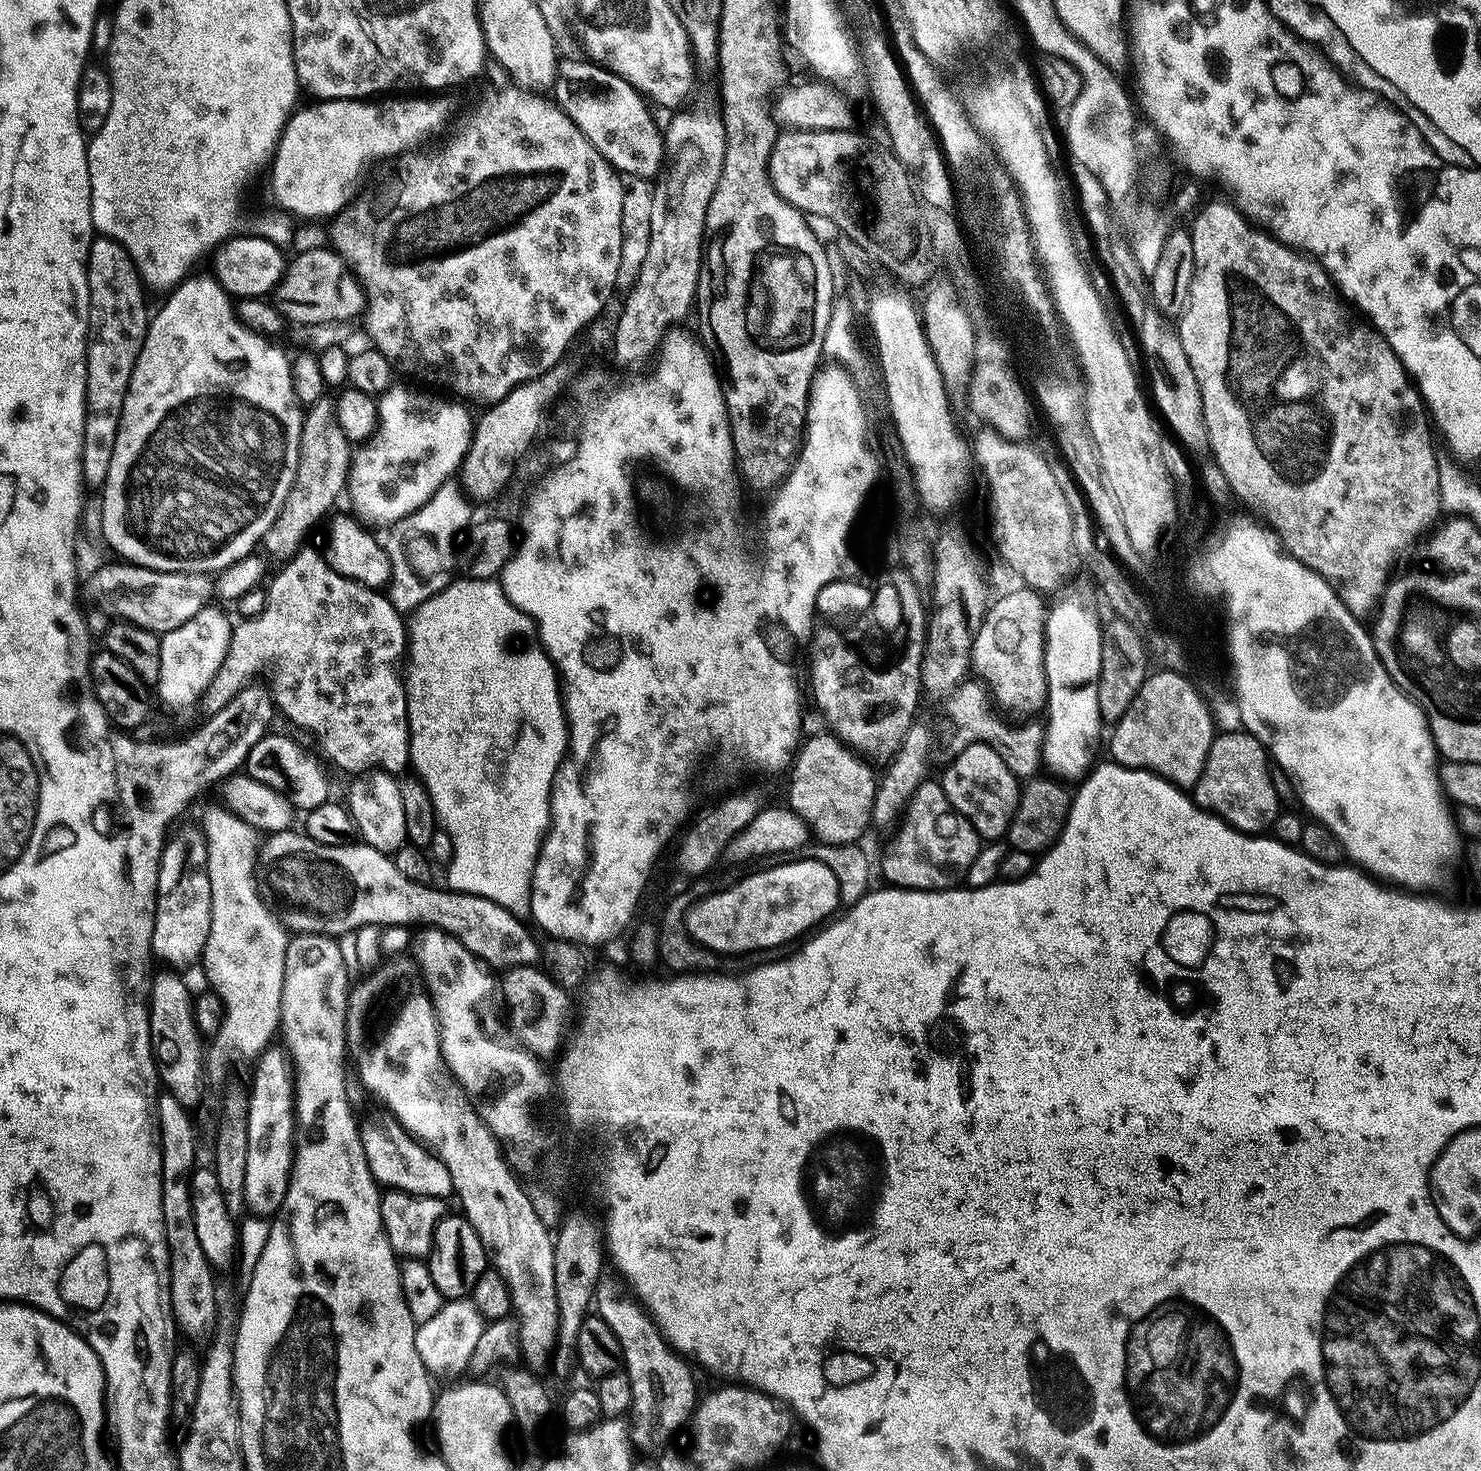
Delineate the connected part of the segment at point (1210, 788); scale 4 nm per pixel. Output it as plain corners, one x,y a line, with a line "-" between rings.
1221,731
1212,740
1202,778
1190,795
1196,805
1223,818
1231,828
1245,834
1264,834
1271,829
1282,811
1278,794
1270,783
1270,753
1264,743
1248,732

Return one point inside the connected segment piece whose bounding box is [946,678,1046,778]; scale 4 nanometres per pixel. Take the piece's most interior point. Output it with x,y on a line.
974,720

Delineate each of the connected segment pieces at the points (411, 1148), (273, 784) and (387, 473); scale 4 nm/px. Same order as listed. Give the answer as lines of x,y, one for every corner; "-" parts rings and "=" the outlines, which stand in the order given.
387,1119
370,1125
360,1134
360,1140
366,1150
366,1162
376,1183
388,1190
447,1201
453,1195
450,1170
446,1170
446,1166
435,1152
425,1148
419,1140
413,1140
395,1119
=
266,734
258,742
254,742
254,750
250,750
246,774
266,786
281,792
293,807
306,814
314,810
314,806
329,803
328,776
324,773
325,765
315,751
307,752
296,740
288,736
272,736
=
391,387
378,400
380,423
374,439
355,449
352,466
348,469
346,496
352,499
352,509
365,525
391,526
418,510
438,490
461,471
464,455
472,445
474,422
460,404
451,404
440,396
428,392
415,392
412,388

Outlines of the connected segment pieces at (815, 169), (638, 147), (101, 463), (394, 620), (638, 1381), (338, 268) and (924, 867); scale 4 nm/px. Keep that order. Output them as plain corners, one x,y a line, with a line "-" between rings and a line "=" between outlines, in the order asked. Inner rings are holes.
786,130
777,135
772,153
768,159
768,177
772,179
772,185
778,195
786,202
790,202
797,210
805,214
822,214
822,218
830,218
830,222
834,222
834,226
844,224
844,220
848,220
848,216
844,216
844,212
852,212
852,208
848,208
848,204
844,204
844,191
850,188
848,181
848,160
847,156
852,156
859,150
860,144
856,141
855,131
797,131
=
586,58
561,59
554,87
554,100
570,118
570,122
574,122
574,126
578,126
582,134
586,134
594,150
598,150
598,154
606,158
608,165
625,177
652,178
665,167
664,133
661,125
656,125
656,120
652,117
653,109
649,101
630,82
605,67
603,63
591,62
=
97,235
93,239
90,250
88,251
88,289
90,290
90,314
88,315
88,373
86,374
86,398
84,405
88,413
84,416
84,437
82,438
82,474
84,475
85,485
92,490
103,489
106,482
106,473
110,470
110,457
114,455
114,438
118,438
118,422
122,418
122,402
128,393
130,386
130,374
134,370
134,362
142,350
142,342
148,333
148,322
150,319
150,308
144,301
144,292
146,285
140,278
140,271
134,266
128,251
118,243
117,240
111,240
108,236
=
301,547
300,551
281,567
285,568
276,577
273,578
272,576
267,581
262,611
256,616
241,619
239,621
241,624
237,623
233,627
230,646
226,650
226,658
222,658
222,666
218,666
218,674
214,674
210,686
204,694
202,708
205,708
205,713
208,714
222,710
228,702
235,699
240,692
243,692
255,681
252,679
259,672
266,671
272,664
272,684
276,687
276,692
274,690
274,704
278,709
279,715
281,712
294,727
301,728
304,732
312,732
313,738
316,739
317,746
315,745
315,747
318,749
319,755
329,765
332,763
334,767
348,772
347,774
359,774
374,767
382,772
403,773
410,764
408,758
408,751
410,750
410,742
408,741
408,699
404,689
404,676
401,669
399,672
396,667
399,664
401,667
408,646
408,630
405,617
397,612
392,605
392,601
388,599
383,591
368,588
365,584
359,584
357,580
351,580
342,574
338,574
324,561
323,551
317,550
315,552
314,549
308,547
=
605,1275
596,1283
594,1312
606,1322
606,1326
610,1326
610,1330
614,1330
614,1334
618,1334
618,1342
622,1342
622,1368
628,1373
632,1391
632,1443
639,1451
641,1448
644,1454
648,1454
651,1448
663,1449
672,1432
683,1423
685,1425
693,1415
698,1402
696,1380
692,1377
693,1365
668,1343
648,1309
634,1298
632,1288
619,1275
613,1275
=
331,247
308,248
286,264
283,279
276,285
274,293
276,309
285,321
301,326
330,322
331,320
352,320
359,317
366,308
364,285
355,272
346,271
344,259
-
344,272
346,273
344,276
-
344,284
344,292
340,287
=
927,778
909,801
906,811
902,816
898,829
900,833
892,844
892,856
884,860
884,876
889,885
897,888
917,888
923,892
938,892
945,888
955,888
967,877
970,862
978,858
982,841
980,835
950,806
946,794
942,790
939,779

